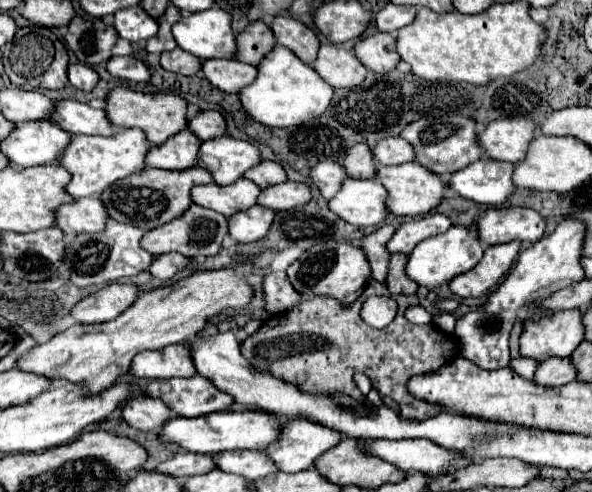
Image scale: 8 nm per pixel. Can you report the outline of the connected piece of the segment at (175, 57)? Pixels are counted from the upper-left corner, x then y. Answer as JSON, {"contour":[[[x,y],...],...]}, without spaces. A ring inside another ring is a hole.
{"contour":[[[176,47],[172,51],[164,51],[162,53],[160,65],[162,65],[162,69],[178,73],[178,75],[196,75],[200,71],[202,63],[192,53],[186,53],[180,47]]]}

